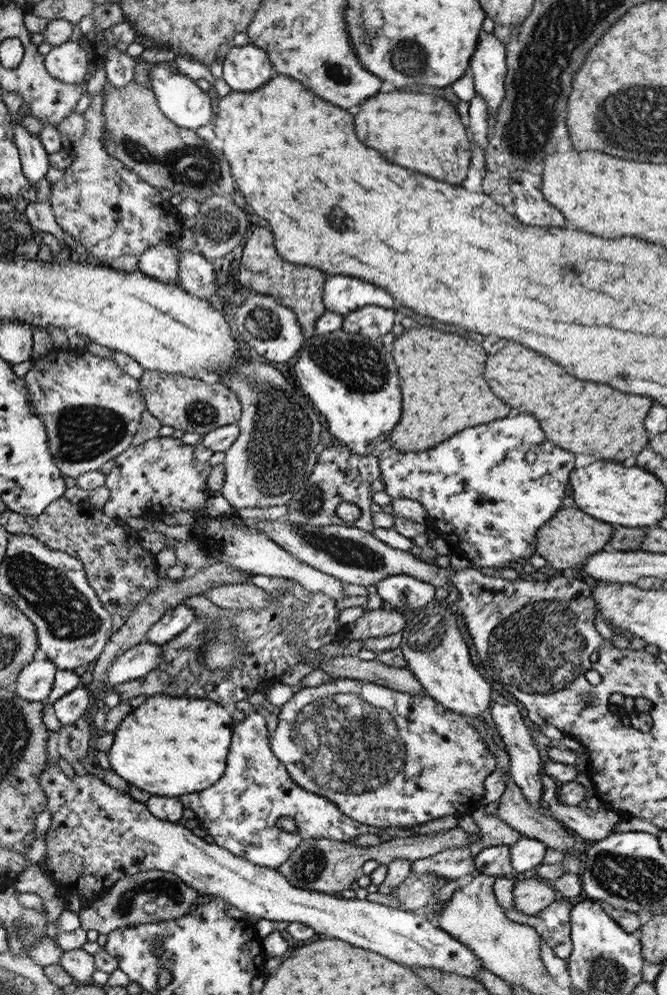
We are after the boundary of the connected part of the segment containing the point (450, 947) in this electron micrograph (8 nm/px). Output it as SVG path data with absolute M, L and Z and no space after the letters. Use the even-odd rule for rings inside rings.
M46 759L46 765L38 776L38 783L46 796L45 809L51 813L51 824L43 835L45 853L39 864L64 902L75 894L85 908L107 892L109 887L123 876L158 870L162 873L173 873L181 883L193 890L201 894L221 897L228 905L257 919L298 922L308 926L317 934L325 934L331 939L339 939L354 947L375 952L410 969L434 968L475 979L476 972L484 968L481 959L477 958L467 945L432 925L423 915L405 911L403 908L393 909L366 899L345 899L334 894L295 888L285 881L276 869L251 864L248 860L227 852L215 843L206 843L203 838L193 835L189 829L183 827L182 823L159 820L146 809L144 803L135 801L125 792L111 788L89 773L83 777L75 774L74 779L69 779L58 766L49 765Z

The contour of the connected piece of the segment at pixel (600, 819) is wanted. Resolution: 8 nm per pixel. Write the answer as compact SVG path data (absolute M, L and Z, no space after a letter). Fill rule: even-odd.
M541 771L540 782L542 787L538 800L546 808L546 816L561 823L575 835L579 835L583 840L588 841L588 844L603 840L610 834L617 821L627 820L622 818L619 812L611 812L608 809L593 811L588 808L580 809L577 805L561 804L555 797L557 781Z

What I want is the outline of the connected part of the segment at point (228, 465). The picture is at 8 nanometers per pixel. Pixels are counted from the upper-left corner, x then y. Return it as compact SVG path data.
M251 358L243 359L234 371L223 373L218 382L234 392L240 403L240 417L237 420L238 435L233 444L225 450L223 466L225 477L220 494L232 508L267 508L287 504L310 475L316 461L315 445L319 442L319 419L315 408L302 400L298 390L290 386L281 372L268 363L258 363Z

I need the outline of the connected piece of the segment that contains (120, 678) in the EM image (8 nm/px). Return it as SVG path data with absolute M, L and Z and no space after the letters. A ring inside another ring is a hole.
M146 641L124 652L105 673L105 684L113 685L139 679L157 669L162 657L159 644Z

